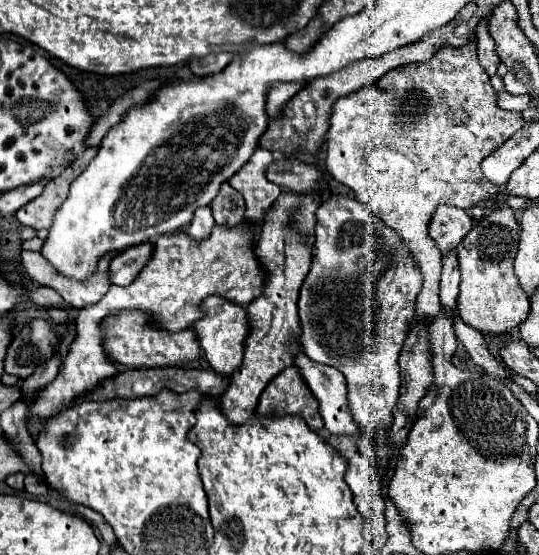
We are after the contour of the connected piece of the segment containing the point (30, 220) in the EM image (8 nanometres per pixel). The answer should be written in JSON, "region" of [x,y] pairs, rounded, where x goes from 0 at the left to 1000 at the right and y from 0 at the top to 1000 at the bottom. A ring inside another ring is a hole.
{"region":[[[167,267],[160,270],[152,281],[145,281],[134,295],[137,299],[126,299],[108,321],[100,321],[93,332],[85,332],[82,346],[63,357],[59,364],[52,364],[48,371],[41,371],[33,382],[30,382],[30,393],[37,396],[37,404],[45,407],[59,407],[67,414],[78,414],[78,411],[93,411],[96,407],[96,396],[100,396],[100,386],[104,378],[115,371],[115,364],[122,360],[126,353],[126,335],[160,306],[160,299],[167,295],[167,288],[182,277],[182,267]]]}

